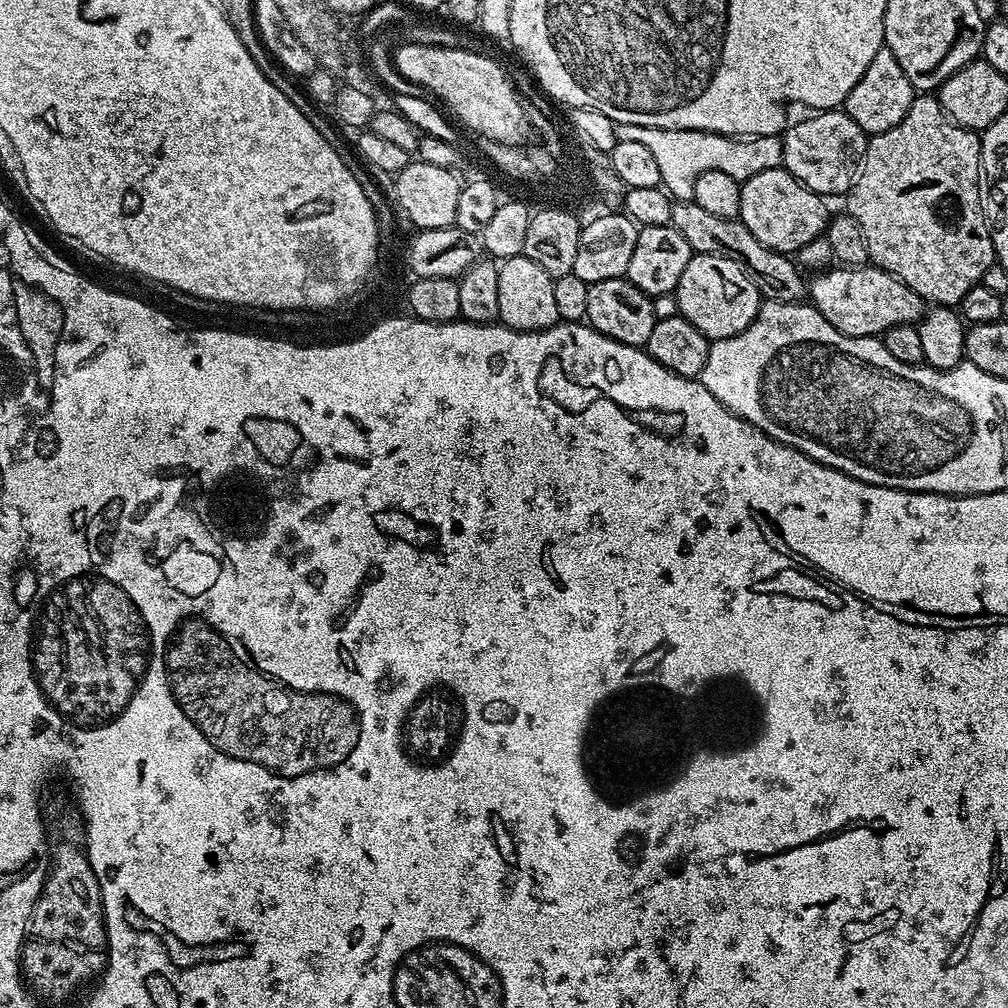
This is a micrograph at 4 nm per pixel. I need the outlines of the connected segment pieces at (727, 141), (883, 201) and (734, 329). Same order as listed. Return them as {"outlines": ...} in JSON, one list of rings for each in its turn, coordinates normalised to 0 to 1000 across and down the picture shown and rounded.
{"outlines":[[[[612,123],[611,137],[617,141],[633,141],[646,149],[653,161],[655,182],[671,200],[687,197],[688,181],[700,169],[716,169],[716,173],[724,173],[724,177],[737,181],[748,177],[748,173],[756,173],[756,169],[773,167],[778,161],[778,140],[774,135],[717,135],[711,131]]],[[[925,93],[906,94],[903,109],[887,125],[878,131],[868,132],[862,138],[860,147],[857,148],[857,157],[850,170],[848,179],[845,180],[845,186],[840,191],[839,209],[855,224],[855,232],[859,236],[861,245],[862,259],[868,265],[874,266],[876,270],[881,270],[884,274],[889,274],[896,282],[903,284],[914,294],[918,300],[924,300],[929,304],[948,304],[958,288],[962,288],[966,283],[972,281],[974,272],[988,258],[988,249],[984,243],[984,232],[982,222],[976,219],[976,206],[972,203],[972,183],[974,187],[974,168],[972,166],[972,135],[965,128],[955,127],[953,123],[948,123],[940,114],[937,112],[937,106],[933,104],[932,98]]],[[[695,250],[688,252],[685,260],[681,260],[681,268],[677,268],[677,276],[673,276],[669,293],[674,313],[696,327],[703,339],[736,331],[736,327],[748,319],[756,301],[752,284],[748,284],[748,280],[732,268],[729,260],[724,260],[724,256],[712,256],[708,252]]]]}

